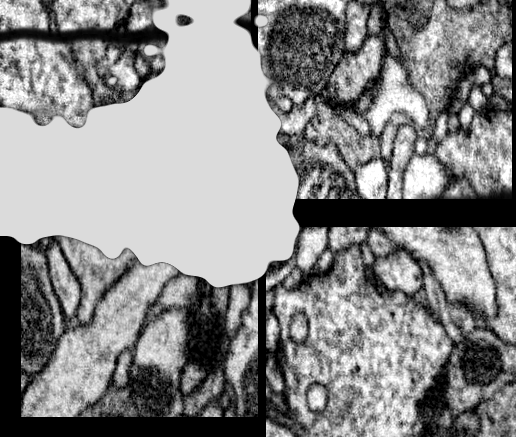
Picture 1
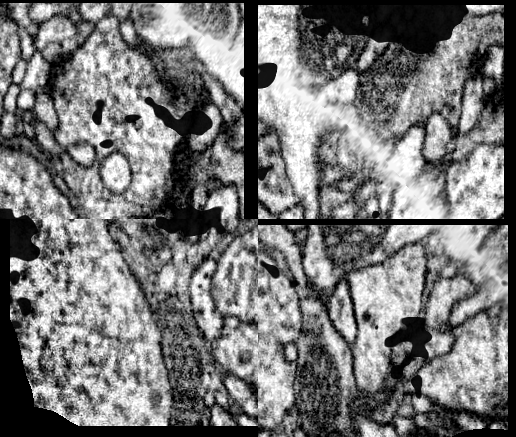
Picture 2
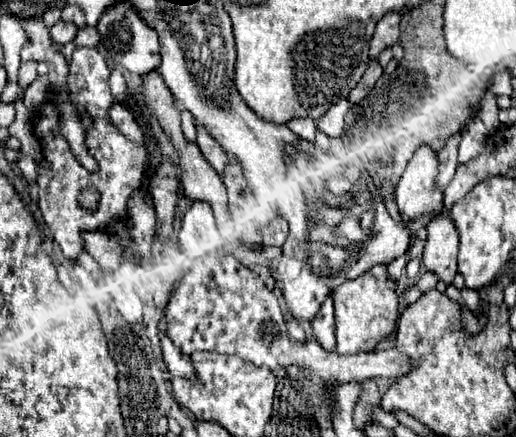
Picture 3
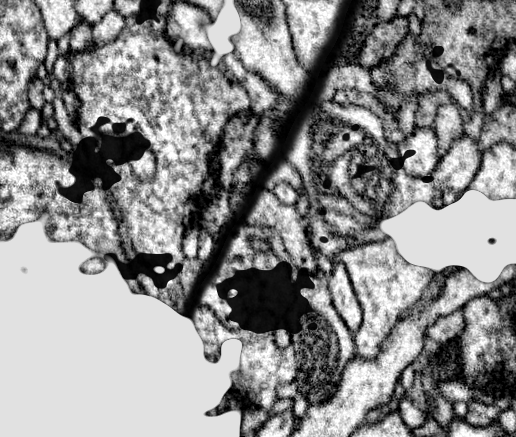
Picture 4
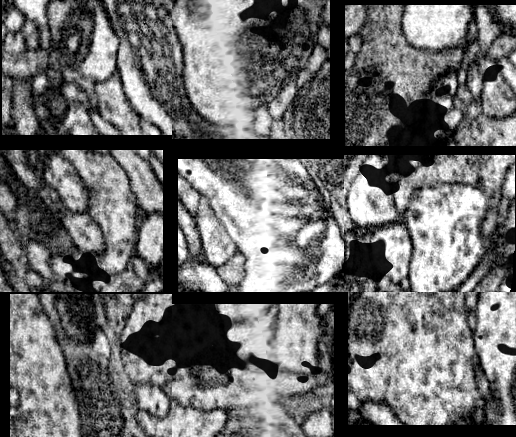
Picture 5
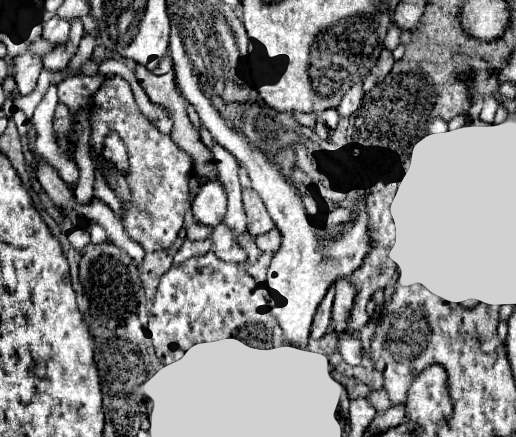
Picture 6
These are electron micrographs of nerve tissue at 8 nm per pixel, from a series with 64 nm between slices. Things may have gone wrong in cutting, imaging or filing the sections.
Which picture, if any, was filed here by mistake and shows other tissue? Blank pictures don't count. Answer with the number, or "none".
none

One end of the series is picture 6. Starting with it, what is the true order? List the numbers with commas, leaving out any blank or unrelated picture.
6, 5, 3, 2, 4, 1

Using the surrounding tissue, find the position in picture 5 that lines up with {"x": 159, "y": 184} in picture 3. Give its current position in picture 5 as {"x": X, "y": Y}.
{"x": 113, "y": 206}

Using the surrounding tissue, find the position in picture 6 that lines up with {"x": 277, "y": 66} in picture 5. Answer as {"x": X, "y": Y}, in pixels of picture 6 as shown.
{"x": 342, "y": 72}

